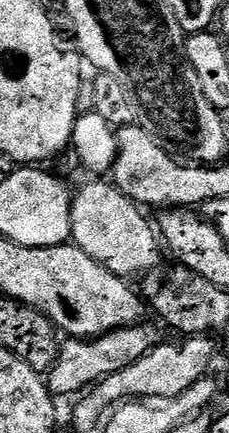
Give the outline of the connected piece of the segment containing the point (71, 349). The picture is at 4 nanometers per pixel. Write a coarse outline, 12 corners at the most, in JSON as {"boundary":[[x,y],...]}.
{"boundary":[[148,321],[66,338],[47,372],[57,397],[84,392],[162,343]]}

